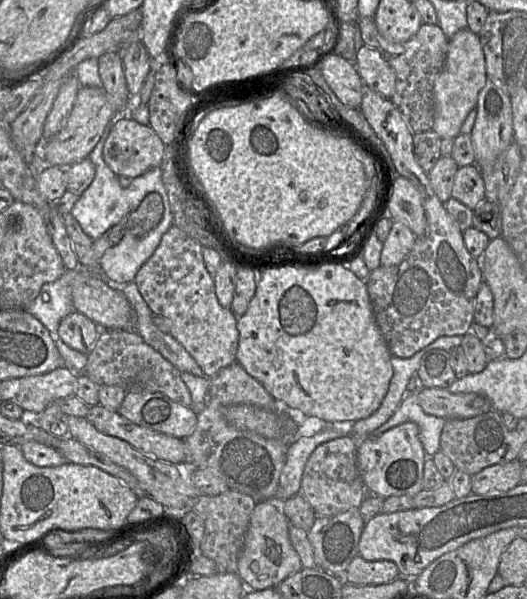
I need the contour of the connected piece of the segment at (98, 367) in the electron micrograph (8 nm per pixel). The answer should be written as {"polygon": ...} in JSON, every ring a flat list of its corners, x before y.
{"polygon":[[101,330,93,350,88,355,82,374,85,374,98,385,119,386,126,393,162,393,175,402,185,406,192,406,191,394,181,379,178,369,158,351,148,345,135,330]]}

